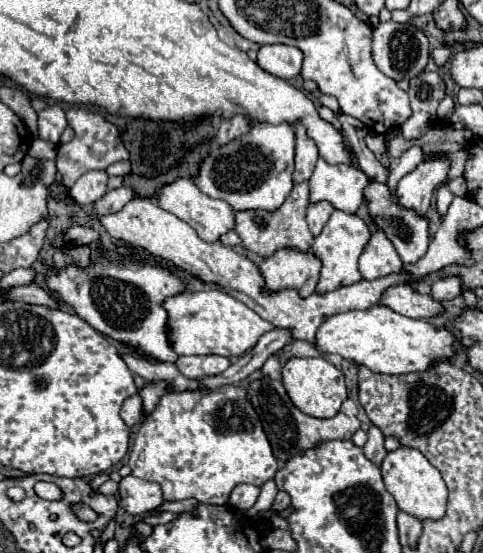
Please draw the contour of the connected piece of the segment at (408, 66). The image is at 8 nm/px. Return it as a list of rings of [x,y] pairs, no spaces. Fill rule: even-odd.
[[[386,21],[386,23],[380,23],[376,29],[374,29],[374,39],[372,39],[372,57],[374,57],[374,63],[376,67],[392,77],[392,79],[412,79],[416,77],[416,73],[420,73],[426,63],[428,63],[428,39],[426,35],[416,29],[414,25],[410,23],[394,23],[394,21]]]

